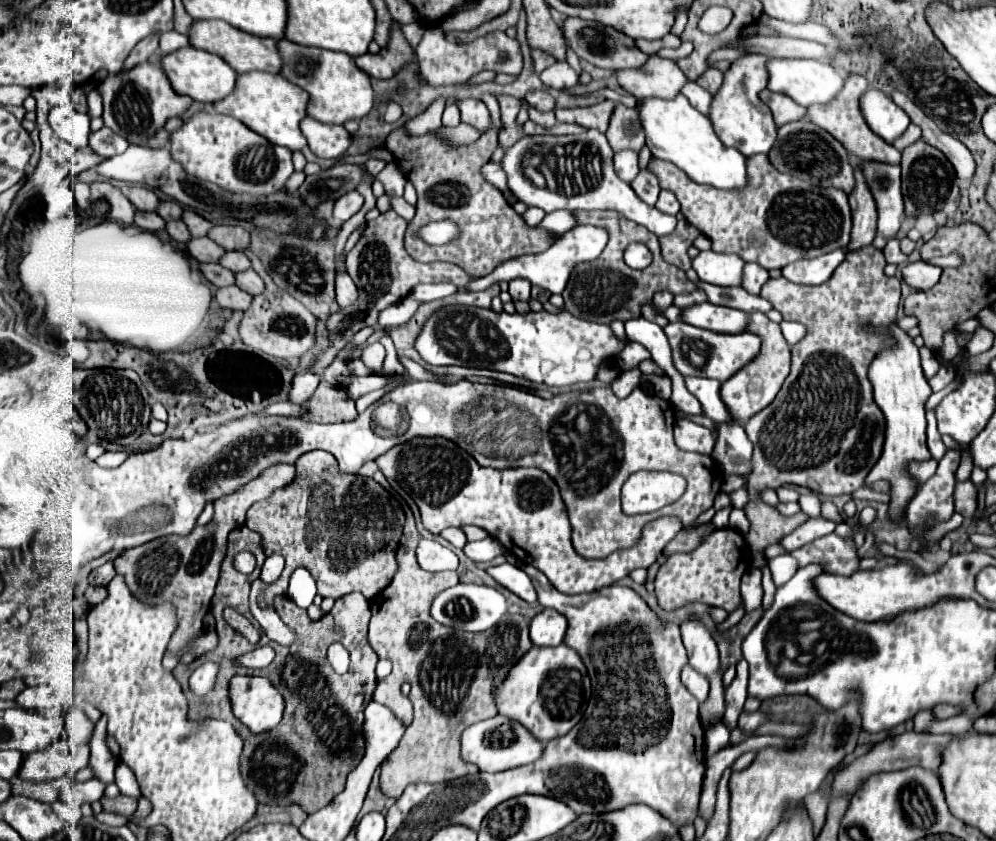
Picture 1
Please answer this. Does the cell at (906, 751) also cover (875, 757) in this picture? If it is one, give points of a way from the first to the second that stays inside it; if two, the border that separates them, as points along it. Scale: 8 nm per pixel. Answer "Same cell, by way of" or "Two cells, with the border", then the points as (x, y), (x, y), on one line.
Same cell, by way of (891, 755)

